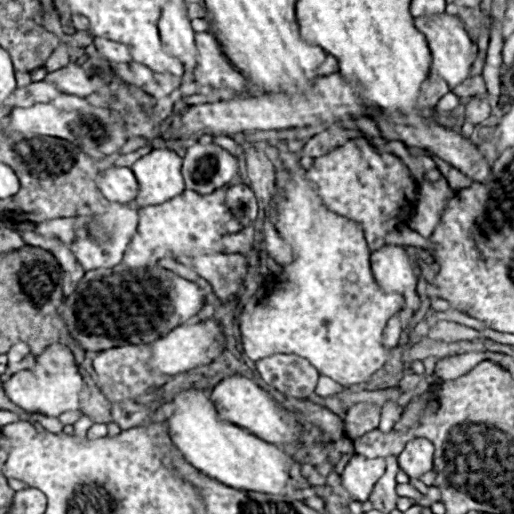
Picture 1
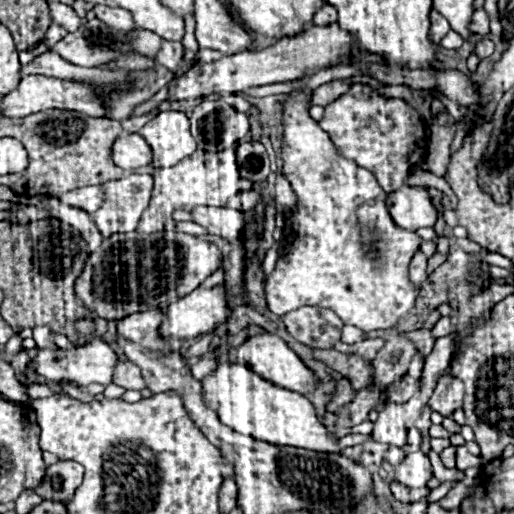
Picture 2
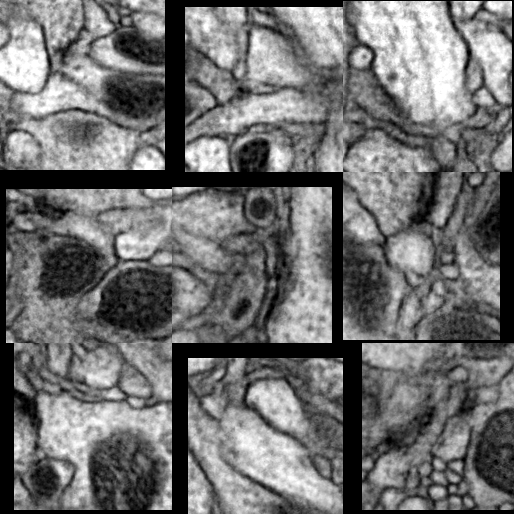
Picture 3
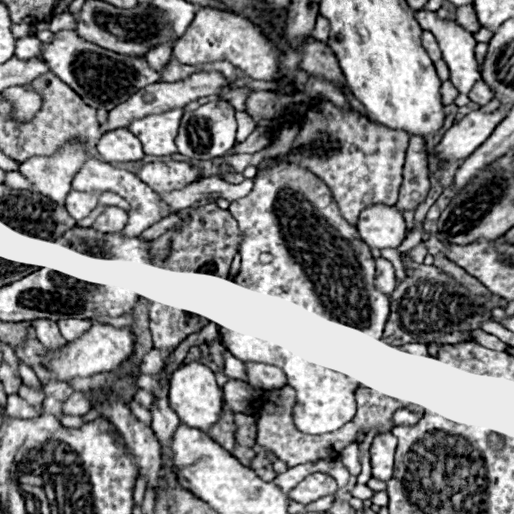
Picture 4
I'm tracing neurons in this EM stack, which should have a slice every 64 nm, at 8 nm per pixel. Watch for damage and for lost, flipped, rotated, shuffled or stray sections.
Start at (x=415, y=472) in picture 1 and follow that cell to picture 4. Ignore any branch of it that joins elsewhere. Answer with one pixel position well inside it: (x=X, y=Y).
(x=383, y=447)

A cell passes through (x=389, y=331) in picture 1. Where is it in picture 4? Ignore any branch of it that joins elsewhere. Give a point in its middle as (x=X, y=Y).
(x=385, y=272)

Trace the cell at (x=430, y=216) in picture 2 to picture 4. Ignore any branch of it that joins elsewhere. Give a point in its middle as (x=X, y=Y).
(x=383, y=228)

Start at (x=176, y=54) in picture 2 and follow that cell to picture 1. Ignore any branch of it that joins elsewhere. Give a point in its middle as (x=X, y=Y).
(x=161, y=86)

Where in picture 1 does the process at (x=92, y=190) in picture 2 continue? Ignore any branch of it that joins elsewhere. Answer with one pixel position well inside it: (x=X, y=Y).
(x=62, y=230)

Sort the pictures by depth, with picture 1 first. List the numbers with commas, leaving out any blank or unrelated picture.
1, 2, 3, 4

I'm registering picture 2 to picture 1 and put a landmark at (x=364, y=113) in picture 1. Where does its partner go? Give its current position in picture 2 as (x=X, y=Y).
(x=368, y=59)

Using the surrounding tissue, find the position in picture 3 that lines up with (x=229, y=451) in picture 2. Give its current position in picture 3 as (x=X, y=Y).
(x=224, y=489)

